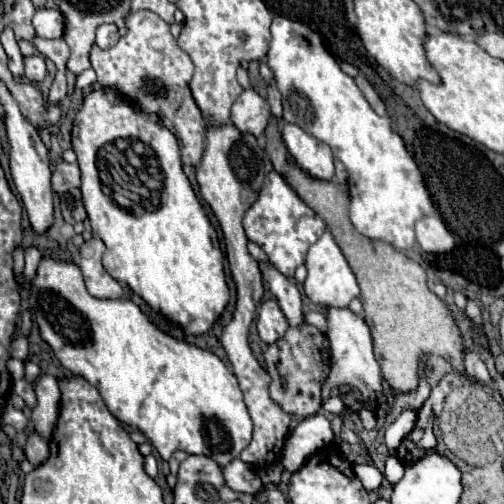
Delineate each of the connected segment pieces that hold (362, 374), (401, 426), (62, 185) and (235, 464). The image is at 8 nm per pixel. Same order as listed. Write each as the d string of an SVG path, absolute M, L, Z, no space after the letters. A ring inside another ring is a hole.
M327 308L327 336L331 340L331 374L327 380L331 388L349 384L353 388L359 388L365 402L381 404L383 402L381 370L373 354L373 340L367 322L349 308Z
M407 410L401 416L397 416L397 420L387 428L387 432L385 432L385 444L387 444L387 448L389 448L391 454L397 452L401 440L413 430L415 420L417 420L417 412L415 410Z
M59 162L53 176L51 176L51 188L57 194L67 192L69 188L79 184L79 166L77 164L67 164L67 162Z
M239 458L233 460L231 464L227 464L223 468L225 474L225 482L231 490L235 492L245 492L245 494L257 494L261 488L261 478L259 474L245 462L241 462Z

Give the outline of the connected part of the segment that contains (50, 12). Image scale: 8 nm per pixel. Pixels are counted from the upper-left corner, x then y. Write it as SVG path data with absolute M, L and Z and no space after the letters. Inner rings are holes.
M39 8L33 16L33 26L39 38L61 38L63 36L63 16L55 8Z

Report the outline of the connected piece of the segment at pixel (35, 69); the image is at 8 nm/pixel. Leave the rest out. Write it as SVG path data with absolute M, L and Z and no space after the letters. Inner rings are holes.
M25 56L23 64L25 64L25 78L27 80L43 82L43 78L47 74L47 66L41 56Z

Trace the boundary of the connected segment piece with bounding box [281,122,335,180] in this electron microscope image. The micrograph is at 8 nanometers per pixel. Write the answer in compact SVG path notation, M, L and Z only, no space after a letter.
M285 122L281 126L283 144L287 148L291 162L315 180L333 180L335 168L331 148L295 124Z

